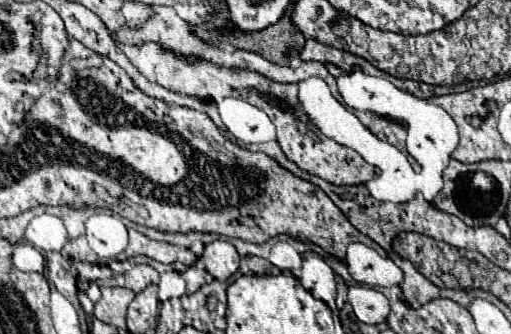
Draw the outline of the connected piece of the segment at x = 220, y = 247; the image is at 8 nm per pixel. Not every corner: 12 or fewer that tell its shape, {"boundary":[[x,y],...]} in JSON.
{"boundary":[[227,240],[205,246],[203,262],[215,280],[239,268],[239,252]]}

